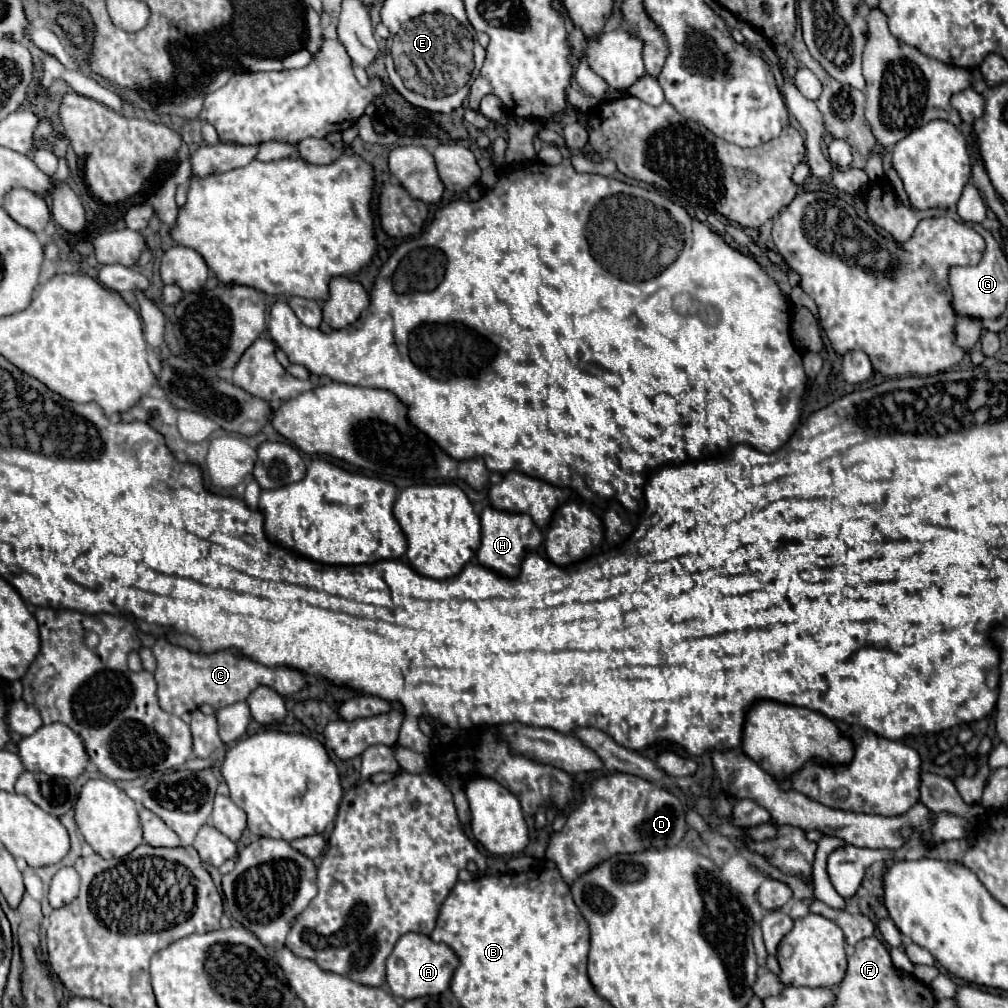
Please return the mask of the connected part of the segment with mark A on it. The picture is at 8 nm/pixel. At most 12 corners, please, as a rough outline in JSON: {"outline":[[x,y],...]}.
{"outline":[[405,933],[387,959],[403,999],[449,989],[459,957],[449,945]]}

